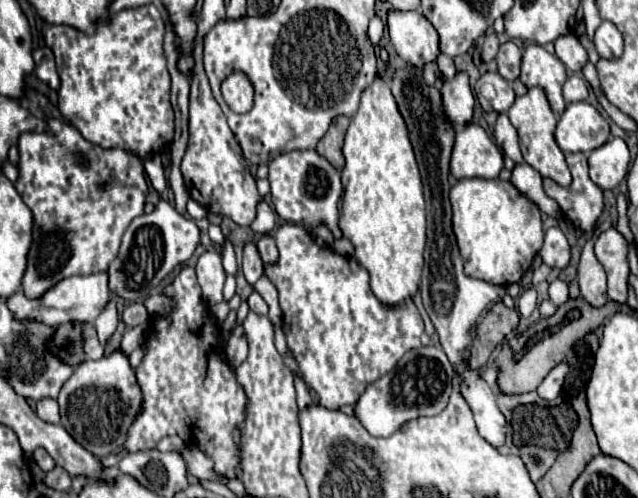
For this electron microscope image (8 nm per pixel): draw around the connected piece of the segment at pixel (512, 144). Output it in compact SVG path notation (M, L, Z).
M499 114L497 122L495 122L495 128L493 128L493 134L495 134L495 140L497 140L497 146L503 148L503 152L515 162L523 162L523 156L521 156L521 150L519 150L519 138L517 138L517 130L513 128L513 124L509 122L509 116L507 114Z

